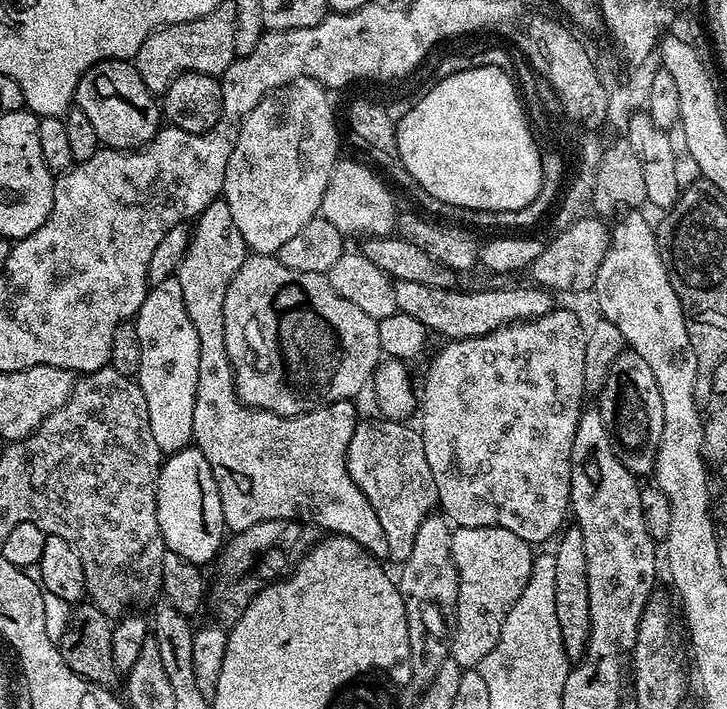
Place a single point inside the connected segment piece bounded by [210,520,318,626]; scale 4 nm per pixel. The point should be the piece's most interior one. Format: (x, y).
(270, 550)

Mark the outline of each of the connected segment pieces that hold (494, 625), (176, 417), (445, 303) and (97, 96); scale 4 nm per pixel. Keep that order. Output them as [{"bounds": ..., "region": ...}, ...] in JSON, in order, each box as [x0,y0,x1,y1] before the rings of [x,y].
[{"bounds":[450,526,534,670],"region":[[[470,526],[456,528],[453,531],[450,538],[450,550],[454,558],[454,566],[460,575],[456,619],[450,641],[450,659],[458,662],[460,668],[476,670],[479,669],[482,658],[486,658],[486,654],[494,650],[494,646],[500,640],[500,631],[506,614],[510,614],[522,590],[526,590],[526,582],[532,577],[534,548],[522,538],[518,538],[518,534],[510,534],[510,530],[502,530],[498,526]]]},{"bounds":[134,276,198,453],"region":[[[175,276],[149,287],[134,319],[138,342],[142,342],[138,383],[146,398],[154,442],[158,442],[161,453],[181,452],[193,443],[194,402],[198,390],[198,333],[194,330],[194,322],[190,322],[190,314],[186,314],[182,286]]]},{"bounds":[394,281,554,341],"region":[[[399,281],[394,288],[394,298],[399,311],[418,318],[429,333],[444,336],[445,341],[478,338],[490,334],[507,324],[521,320],[536,320],[552,311],[554,298],[551,291],[539,286],[530,288],[488,288],[485,292],[464,292],[454,288],[422,286],[422,282]]]},{"bounds":[75,60,162,150],"region":[[[127,60],[98,62],[78,82],[75,107],[90,118],[99,143],[112,150],[139,150],[152,143],[162,127],[162,108],[142,82],[135,63]]]}]

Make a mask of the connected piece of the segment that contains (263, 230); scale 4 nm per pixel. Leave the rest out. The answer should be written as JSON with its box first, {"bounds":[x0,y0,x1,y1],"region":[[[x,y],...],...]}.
{"bounds":[222,79,341,256],"region":[[[302,79],[290,82],[286,86],[267,92],[262,98],[262,102],[258,102],[258,106],[254,106],[254,110],[250,110],[250,114],[240,126],[240,132],[236,135],[236,143],[232,145],[230,162],[226,166],[222,198],[230,206],[230,214],[238,226],[246,246],[257,256],[271,256],[279,253],[280,248],[286,246],[286,242],[290,242],[290,238],[294,238],[294,234],[298,234],[298,230],[302,230],[302,226],[306,226],[306,222],[317,219],[322,206],[322,194],[326,194],[326,186],[330,182],[332,167],[336,165],[336,161],[341,155],[340,132],[336,129],[336,112],[332,109],[332,100],[328,96],[331,96],[329,89],[318,83],[317,80]]]}

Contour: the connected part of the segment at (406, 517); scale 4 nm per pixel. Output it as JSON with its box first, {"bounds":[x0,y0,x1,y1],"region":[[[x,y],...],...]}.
{"bounds":[348,419,437,562],"region":[[[361,419],[357,423],[348,447],[348,473],[350,478],[366,494],[370,506],[374,506],[374,514],[378,514],[378,522],[382,522],[382,531],[386,534],[388,556],[402,562],[410,558],[410,550],[414,550],[414,537],[418,535],[418,526],[428,516],[437,511],[436,487],[434,474],[430,474],[430,462],[426,462],[426,450],[415,427],[411,423],[399,420]]]}

